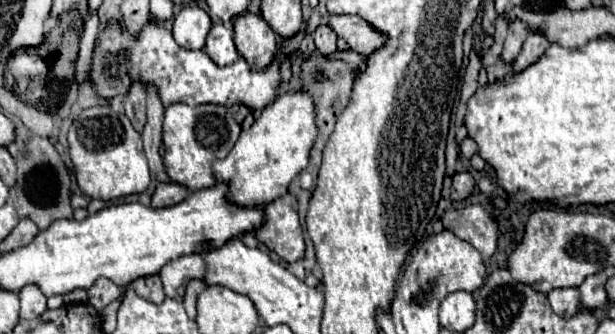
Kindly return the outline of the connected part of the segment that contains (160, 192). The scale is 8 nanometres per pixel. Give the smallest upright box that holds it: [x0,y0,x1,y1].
[151,183,189,209]

